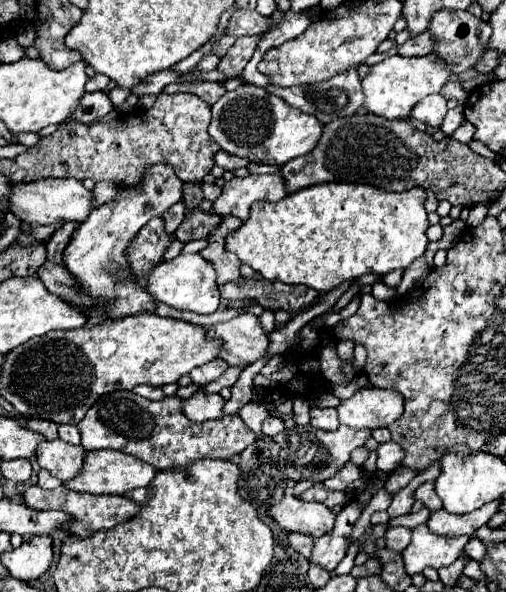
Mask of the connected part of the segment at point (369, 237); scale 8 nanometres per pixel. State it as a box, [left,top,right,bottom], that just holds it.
[226,183,430,293]

